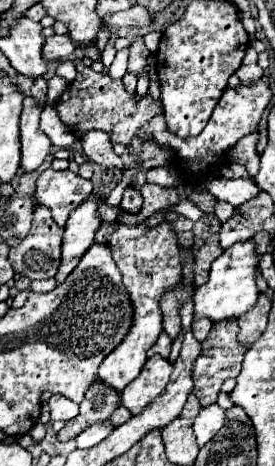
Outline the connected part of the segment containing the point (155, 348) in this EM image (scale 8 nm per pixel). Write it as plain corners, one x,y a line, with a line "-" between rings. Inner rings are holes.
162,331
160,333
160,337
158,337
158,341
150,347
150,351
148,351
148,357
152,357
152,355
162,355
164,359
168,359
168,355
170,355
170,349
172,349
172,339
168,337
168,333
166,331

